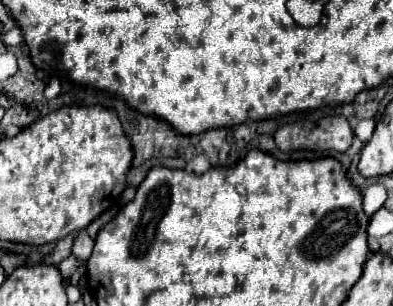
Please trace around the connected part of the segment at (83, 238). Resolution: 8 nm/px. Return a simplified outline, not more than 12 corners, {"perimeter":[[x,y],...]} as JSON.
{"perimeter":[[85,229],[79,231],[73,243],[73,255],[87,261],[93,243]]}

